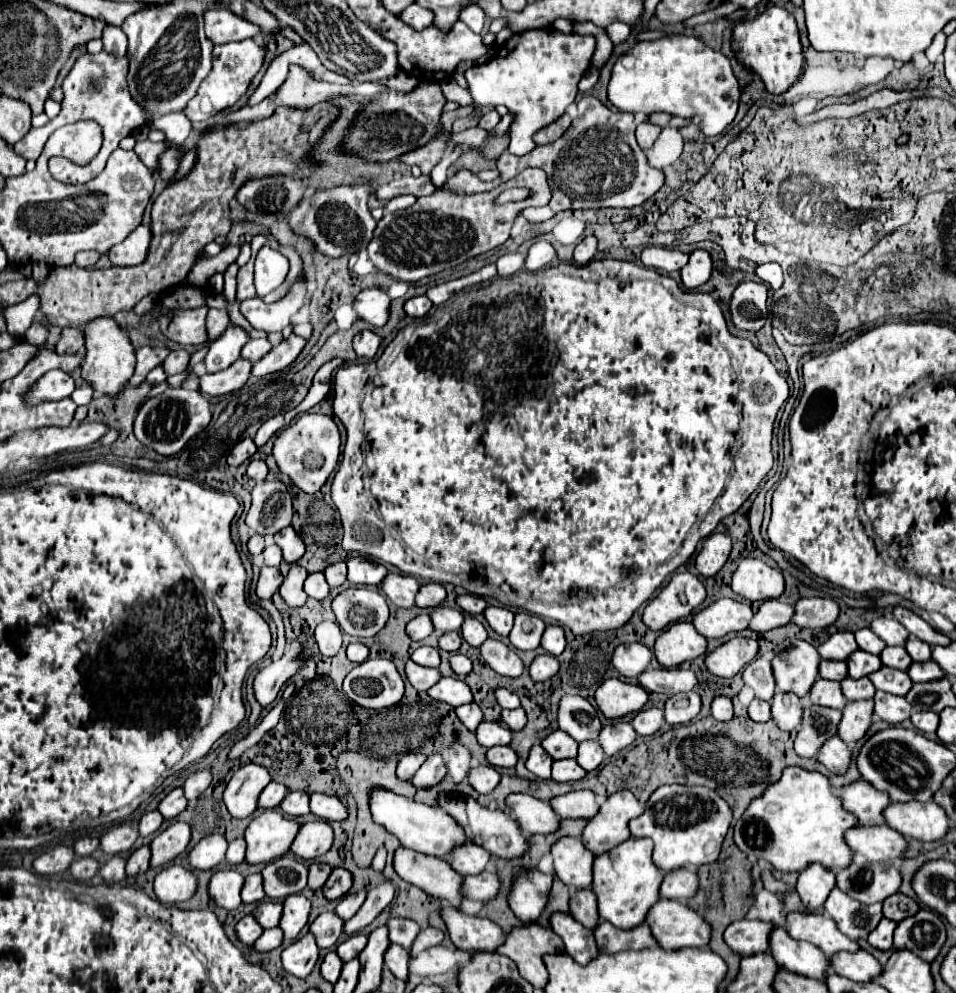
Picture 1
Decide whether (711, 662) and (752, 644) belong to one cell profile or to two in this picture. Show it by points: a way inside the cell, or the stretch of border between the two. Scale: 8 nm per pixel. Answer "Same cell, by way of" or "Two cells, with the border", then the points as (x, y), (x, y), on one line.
Same cell, by way of (748, 649)

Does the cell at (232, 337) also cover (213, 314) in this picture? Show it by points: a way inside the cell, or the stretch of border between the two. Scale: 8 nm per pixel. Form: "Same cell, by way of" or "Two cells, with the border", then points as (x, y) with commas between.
Two cells, with the border (209, 342), (220, 337), (232, 325)

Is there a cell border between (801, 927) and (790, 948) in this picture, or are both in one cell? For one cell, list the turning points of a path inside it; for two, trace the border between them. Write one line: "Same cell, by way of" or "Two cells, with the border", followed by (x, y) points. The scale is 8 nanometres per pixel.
Two cells, with the border (783, 925), (794, 939), (812, 943), (812, 945), (819, 947), (827, 956), (831, 956)

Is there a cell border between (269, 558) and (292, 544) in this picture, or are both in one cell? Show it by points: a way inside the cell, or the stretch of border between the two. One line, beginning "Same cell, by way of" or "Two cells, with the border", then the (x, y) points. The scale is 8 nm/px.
Two cells, with the border (271, 540), (273, 542), (276, 542), (276, 545), (278, 545), (278, 547), (280, 547), (280, 549), (282, 550), (283, 559)

